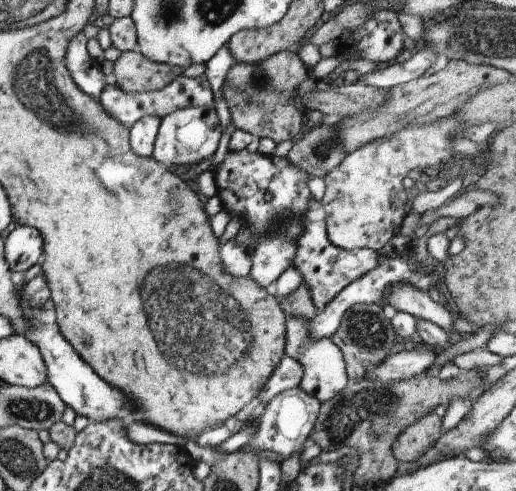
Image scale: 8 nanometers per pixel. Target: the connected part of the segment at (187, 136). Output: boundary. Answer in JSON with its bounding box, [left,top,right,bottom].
[152,107,222,168]

